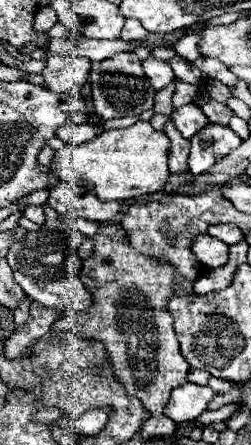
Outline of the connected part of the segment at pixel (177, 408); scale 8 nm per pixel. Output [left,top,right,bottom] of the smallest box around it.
[165,383,213,423]

